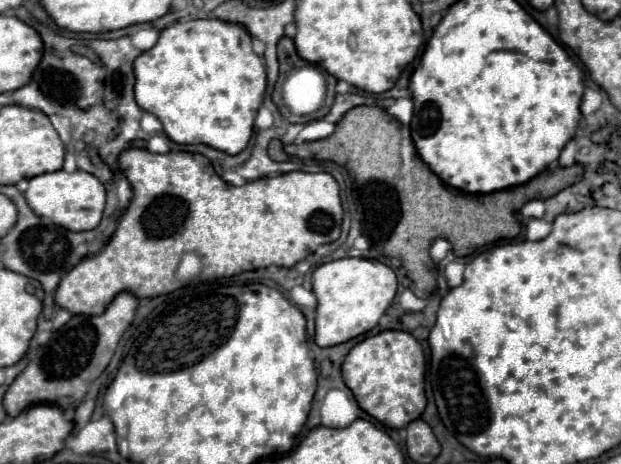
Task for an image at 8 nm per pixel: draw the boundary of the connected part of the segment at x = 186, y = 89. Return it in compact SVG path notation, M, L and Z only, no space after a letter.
M218 19L174 23L160 31L158 43L134 61L134 77L134 97L138 107L160 119L162 129L170 141L180 145L202 143L228 155L236 155L246 149L254 131L256 111L264 99L266 69L264 59L252 51L252 37L244 27Z

